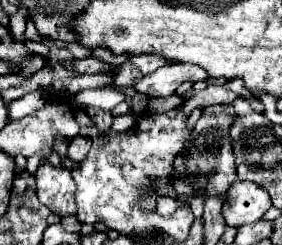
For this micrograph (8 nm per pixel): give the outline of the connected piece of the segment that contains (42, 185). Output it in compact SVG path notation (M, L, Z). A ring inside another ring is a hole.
M43 162L37 168L35 178L37 178L37 196L51 212L59 216L75 214L77 186L67 168L57 168L57 166L51 166L49 162Z

